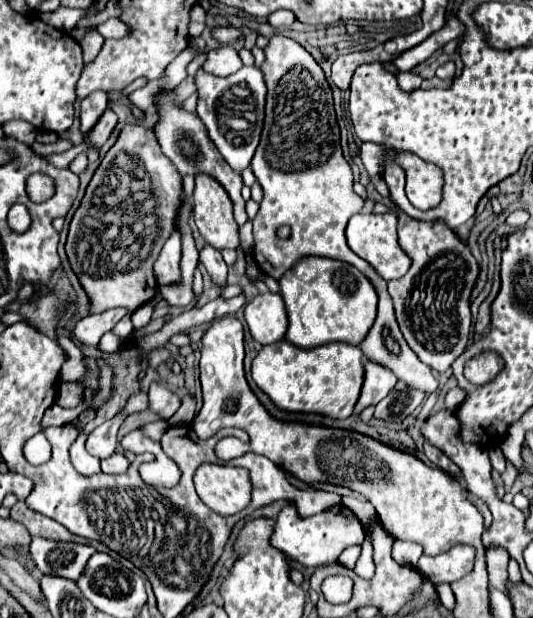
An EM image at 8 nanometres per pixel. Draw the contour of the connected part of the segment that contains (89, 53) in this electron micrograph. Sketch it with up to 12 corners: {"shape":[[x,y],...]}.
{"shape":[[89,32],[81,40],[85,66],[95,60],[103,36]]}

